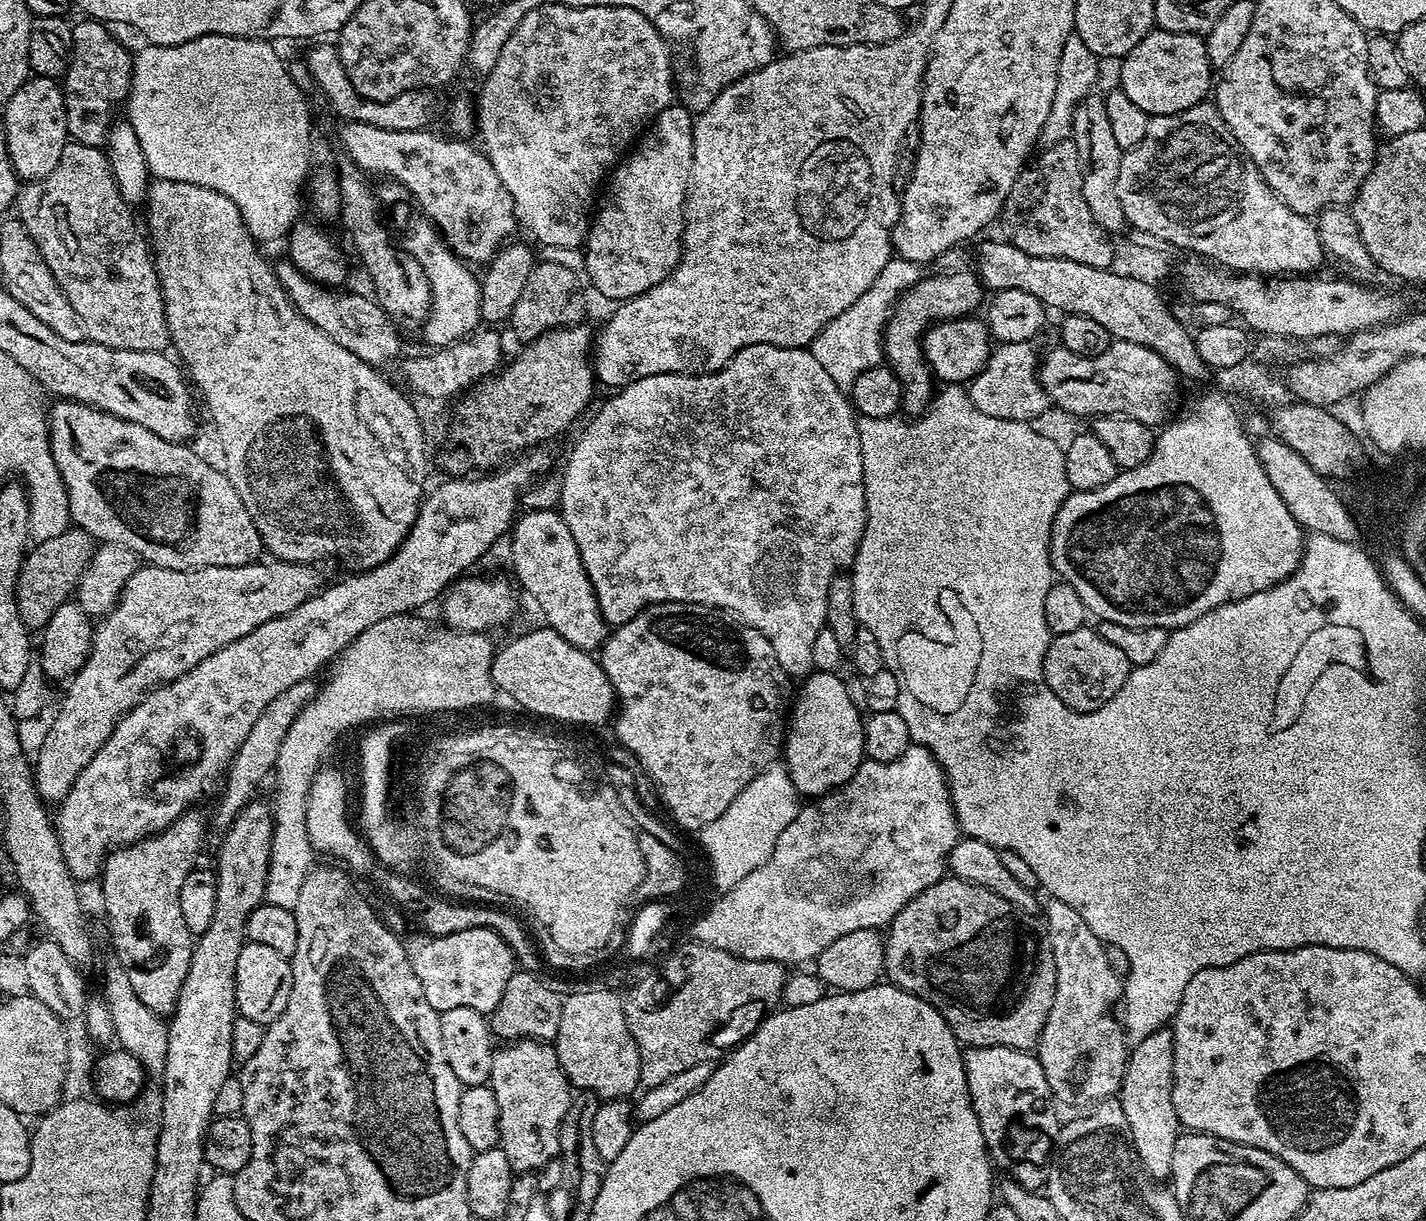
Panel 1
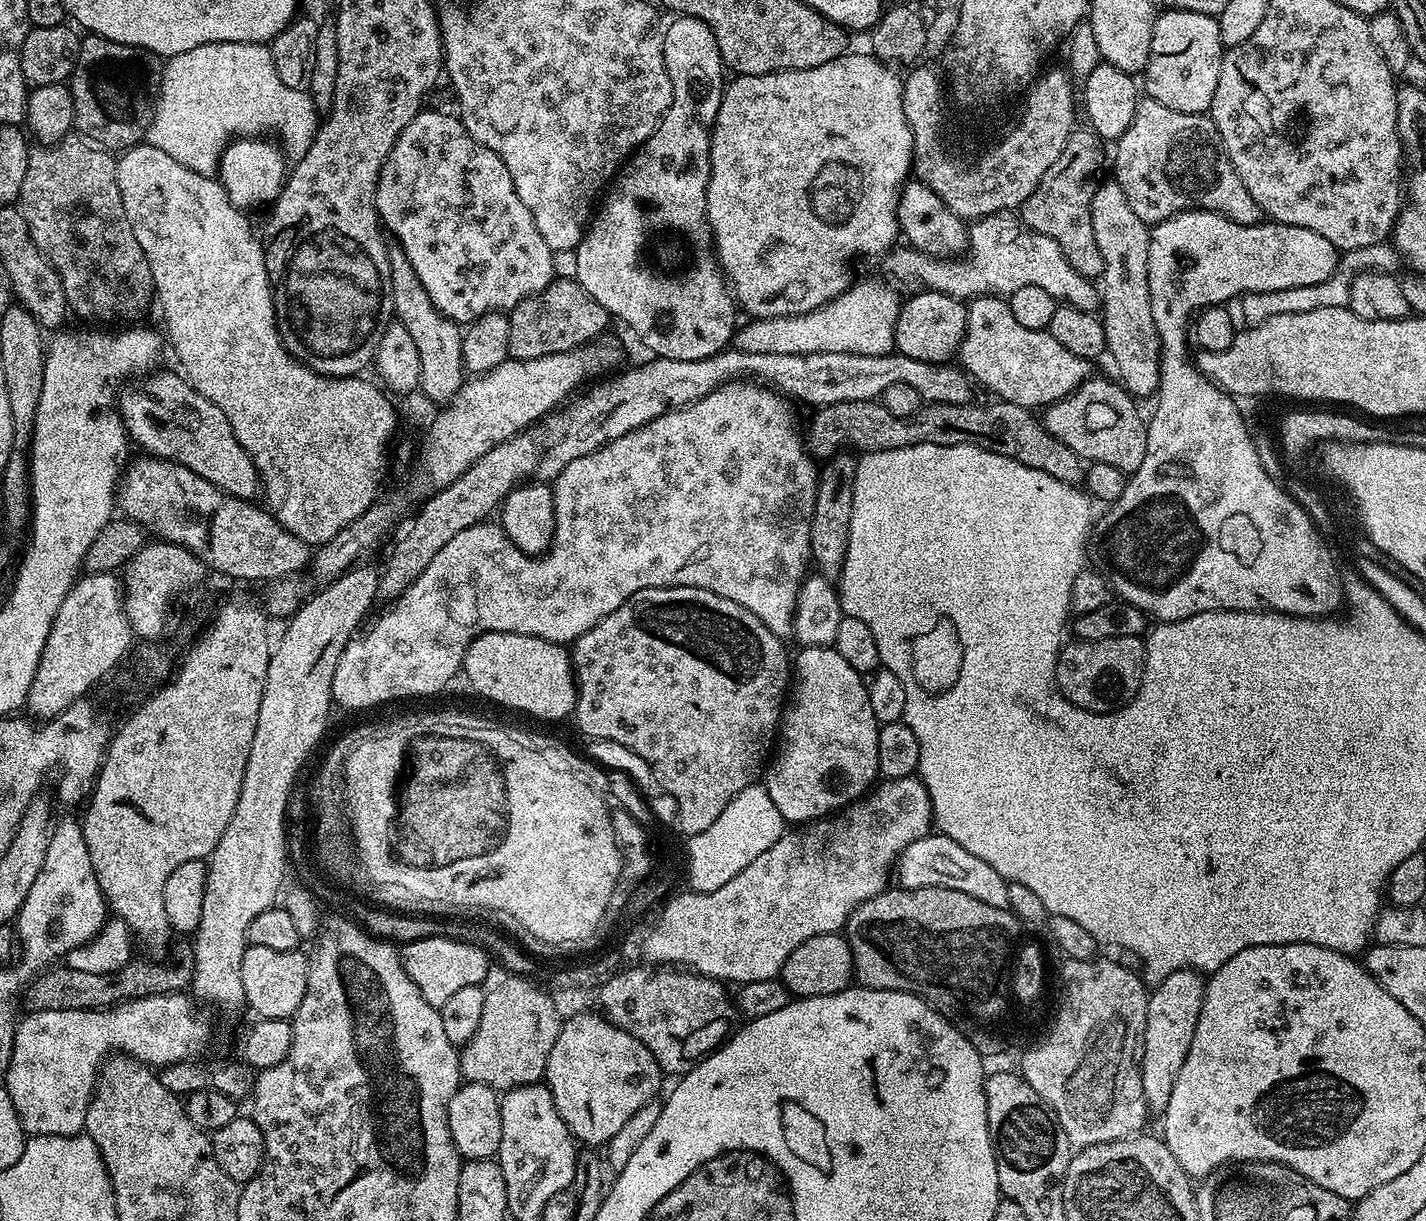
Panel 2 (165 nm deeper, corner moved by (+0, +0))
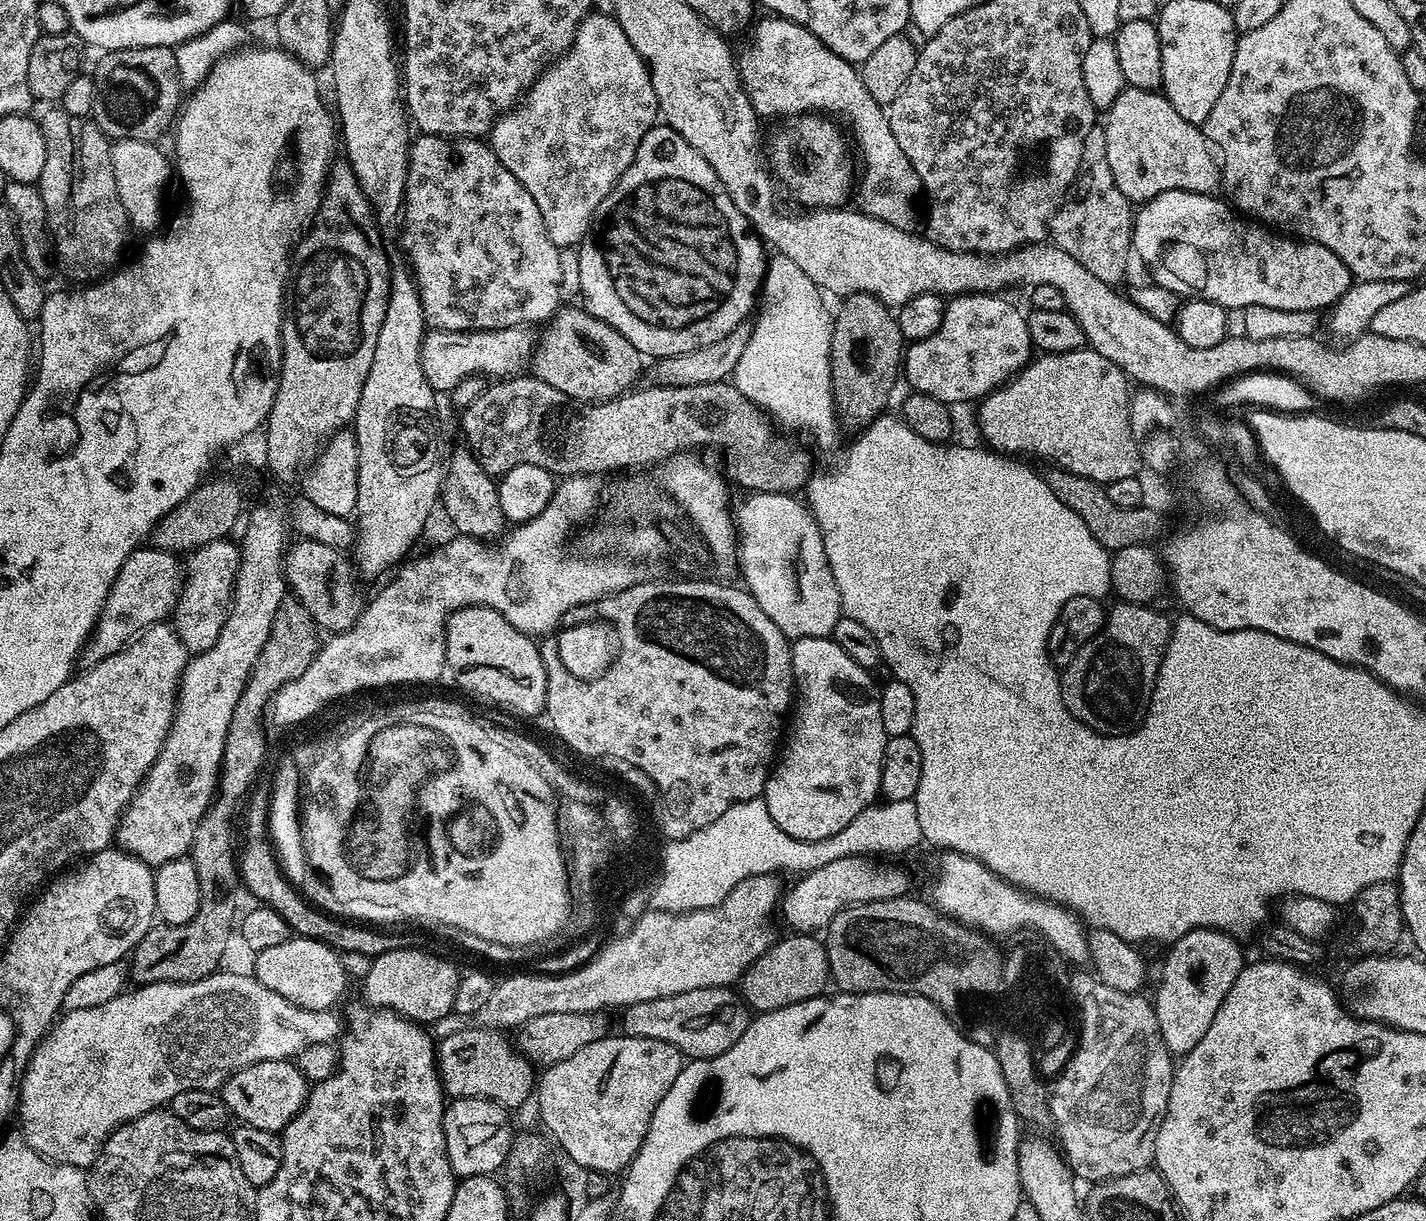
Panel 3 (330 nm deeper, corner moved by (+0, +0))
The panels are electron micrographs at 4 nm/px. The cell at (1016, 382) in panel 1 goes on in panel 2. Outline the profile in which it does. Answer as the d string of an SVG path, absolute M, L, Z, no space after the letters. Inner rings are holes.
M721 350L712 356L701 360L671 360L670 358L648 358L645 364L632 368L622 376L613 375L609 384L600 384L593 390L592 396L584 396L572 408L572 421L568 424L568 433L549 447L540 464L536 467L535 475L541 481L555 481L558 474L574 458L582 458L582 454L590 454L610 442L614 438L622 438L622 434L630 434L630 430L638 430L646 426L654 418L658 418L667 412L673 412L676 408L685 408L693 404L698 398L710 394L715 388L721 388L730 380L751 378L765 386L771 386L781 396L787 396L793 401L801 400L811 406L823 406L825 404L837 404L838 402L858 402L859 400L876 400L884 392L886 386L894 386L894 382L906 382L906 386L914 386L918 390L921 401L934 404L966 404L973 399L973 381L967 372L959 367L947 364L931 364L930 362L918 362L918 358L906 358L901 352L890 351L881 356L874 354L858 353L816 353L816 354L750 354L735 350Z

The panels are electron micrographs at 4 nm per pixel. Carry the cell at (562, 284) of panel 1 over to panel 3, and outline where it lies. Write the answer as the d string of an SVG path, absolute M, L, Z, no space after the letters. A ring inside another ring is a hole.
M576 306L561 307L556 315L543 325L544 336L542 332L536 347L532 350L531 371L539 380L546 382L546 386L562 390L562 394L569 401L603 402L624 395L626 390L637 383L635 380L640 376L640 363L642 363L640 351L630 346L630 342L626 342L626 338L622 338L622 334L618 334L618 330L614 330L612 324L594 318L594 314L590 314L583 307L572 307Z

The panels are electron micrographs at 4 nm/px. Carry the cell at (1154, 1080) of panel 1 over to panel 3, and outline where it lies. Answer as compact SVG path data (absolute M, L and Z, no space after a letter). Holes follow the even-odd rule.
M1199 928L1190 930L1190 934L1178 938L1167 949L1168 957L1160 972L1154 1007L1162 1042L1166 1042L1173 1057L1183 1058L1191 1048L1198 1046L1202 1034L1210 1030L1218 1006L1222 1006L1230 986L1234 986L1234 978L1244 969L1246 957L1240 944L1237 937L1216 928Z

